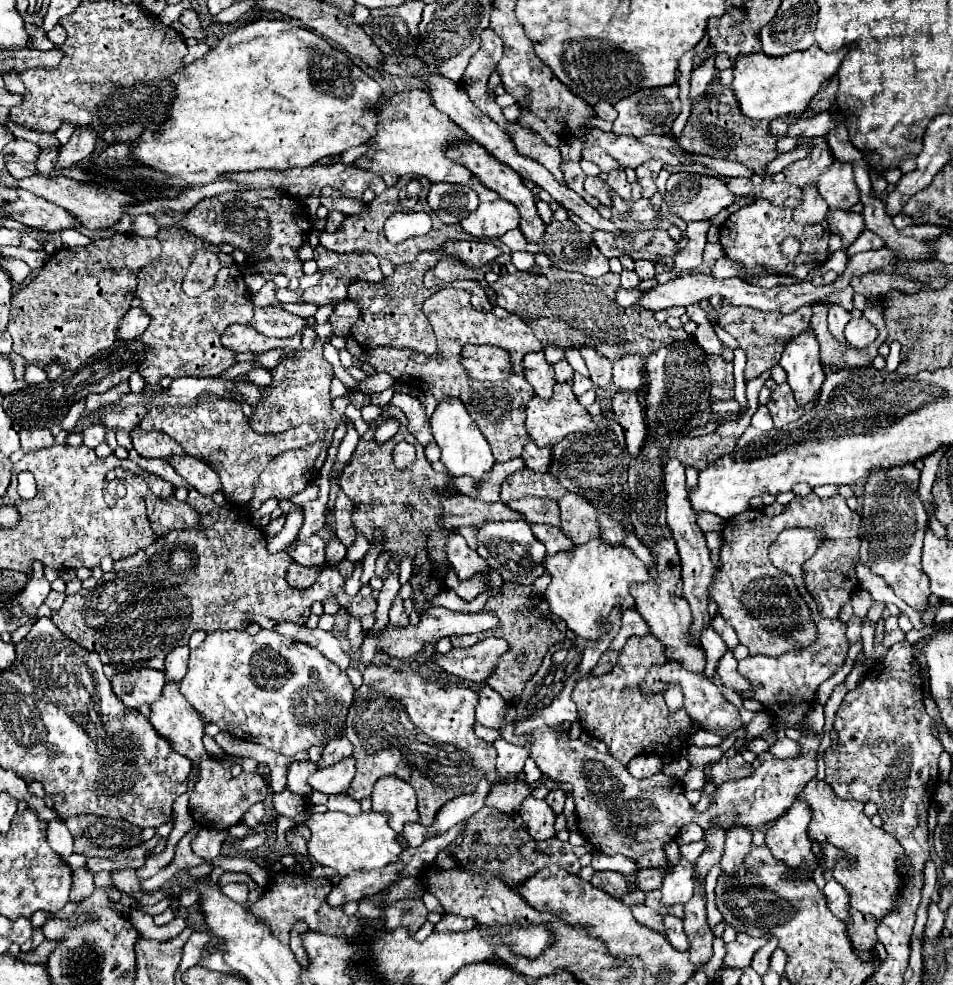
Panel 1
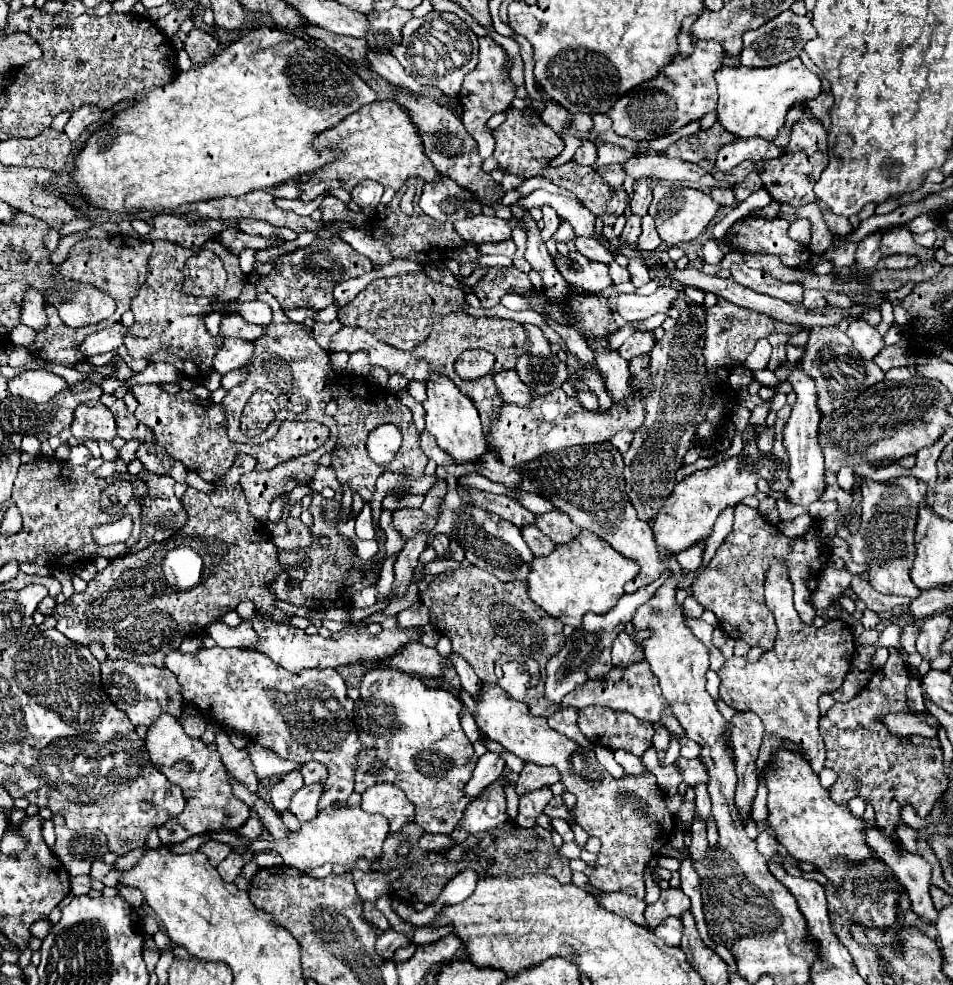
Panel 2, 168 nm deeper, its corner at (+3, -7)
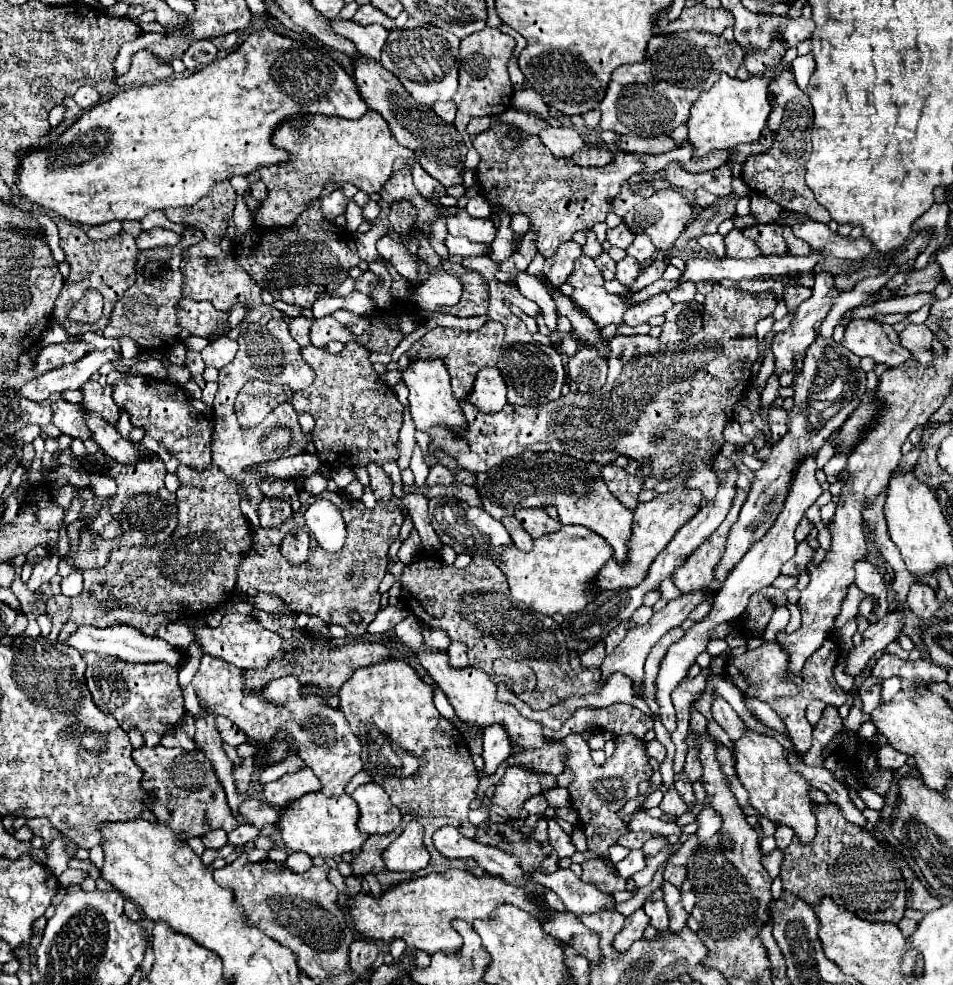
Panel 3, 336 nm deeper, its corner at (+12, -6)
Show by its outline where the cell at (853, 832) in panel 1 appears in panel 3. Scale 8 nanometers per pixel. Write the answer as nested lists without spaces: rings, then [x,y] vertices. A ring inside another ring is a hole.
[[[750,729],[744,731],[740,741],[734,741],[736,753],[736,773],[750,793],[750,805],[776,825],[788,825],[800,837],[802,843],[810,843],[816,835],[816,817],[812,813],[810,797],[808,797],[808,781],[800,777],[800,773],[792,771],[786,757],[784,747],[770,735],[754,733]]]

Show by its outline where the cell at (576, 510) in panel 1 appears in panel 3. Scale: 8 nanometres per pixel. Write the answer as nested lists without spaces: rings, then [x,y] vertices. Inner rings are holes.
[[[518,509],[514,517],[520,521],[524,531],[528,531],[528,535],[534,539],[560,529],[560,521],[550,519],[544,509]]]

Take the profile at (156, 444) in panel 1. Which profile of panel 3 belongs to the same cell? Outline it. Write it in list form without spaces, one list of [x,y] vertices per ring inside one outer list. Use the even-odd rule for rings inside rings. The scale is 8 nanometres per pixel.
[[[88,381],[80,387],[82,391],[82,405],[90,411],[100,413],[106,421],[116,423],[120,413],[118,407],[112,399],[112,387],[110,385],[100,385],[98,381]]]

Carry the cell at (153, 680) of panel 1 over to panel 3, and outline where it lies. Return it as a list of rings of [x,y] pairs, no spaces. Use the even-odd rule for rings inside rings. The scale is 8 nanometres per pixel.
[[[84,653],[82,657],[86,661],[86,685],[96,707],[114,715],[124,731],[138,729],[142,733],[168,733],[186,713],[176,667],[168,663],[126,663],[102,653]]]

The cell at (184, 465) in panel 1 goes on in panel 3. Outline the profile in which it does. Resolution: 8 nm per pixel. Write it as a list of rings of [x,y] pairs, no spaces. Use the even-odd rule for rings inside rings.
[[[84,413],[84,421],[88,425],[88,429],[92,429],[92,439],[96,443],[100,443],[102,451],[110,457],[114,457],[120,463],[126,465],[134,465],[140,461],[140,457],[136,455],[136,447],[132,441],[122,439],[116,431],[114,425],[108,425],[108,421],[104,421],[104,417],[100,417],[100,413]]]

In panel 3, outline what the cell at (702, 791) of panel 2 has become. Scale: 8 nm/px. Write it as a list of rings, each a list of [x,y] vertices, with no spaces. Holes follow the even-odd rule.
[[[688,735],[686,737],[686,745],[688,745],[688,753],[686,753],[686,763],[684,763],[684,773],[690,777],[690,781],[694,783],[698,777],[700,777],[700,773],[702,773],[702,765],[700,763],[696,763],[696,753],[698,753],[698,745],[692,741],[692,737]]]

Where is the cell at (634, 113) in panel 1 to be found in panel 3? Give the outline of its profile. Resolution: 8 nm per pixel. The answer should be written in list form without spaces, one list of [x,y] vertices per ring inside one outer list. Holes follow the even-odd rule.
[[[704,31],[658,33],[650,39],[646,59],[642,63],[620,65],[620,69],[612,73],[606,97],[600,103],[600,129],[628,133],[644,139],[670,135],[678,125],[686,123],[690,107],[700,97],[700,93],[708,91],[722,73],[736,77],[736,71],[742,63],[744,51],[736,41],[730,43],[724,37]]]

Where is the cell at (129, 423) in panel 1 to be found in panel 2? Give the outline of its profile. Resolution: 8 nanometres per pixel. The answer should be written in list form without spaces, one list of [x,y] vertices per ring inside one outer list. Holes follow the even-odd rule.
[[[99,400],[85,402],[75,408],[75,420],[71,432],[75,438],[93,438],[93,440],[113,440],[117,436],[117,422],[113,412]]]

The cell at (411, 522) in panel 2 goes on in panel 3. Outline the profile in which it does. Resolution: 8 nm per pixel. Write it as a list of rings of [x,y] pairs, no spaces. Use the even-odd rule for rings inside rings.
[[[324,491],[322,497],[330,497],[332,503],[340,509],[340,511],[348,511],[348,535],[346,535],[346,543],[340,551],[336,553],[328,553],[324,551],[314,535],[310,533],[310,555],[304,563],[300,565],[290,565],[288,561],[282,559],[280,555],[280,543],[282,543],[282,537],[284,537],[284,529],[290,529],[292,523],[296,525],[304,525],[304,511],[306,507],[302,507],[300,511],[294,513],[292,519],[286,521],[286,525],[280,525],[280,527],[258,527],[252,531],[252,547],[244,553],[240,565],[238,565],[238,581],[236,581],[236,589],[238,591],[248,591],[248,589],[254,589],[254,591],[262,591],[262,593],[272,593],[272,595],[278,595],[282,597],[288,607],[294,611],[294,613],[308,613],[308,615],[316,615],[320,617],[324,623],[334,623],[334,625],[342,625],[344,629],[348,629],[350,635],[362,635],[366,633],[366,627],[368,623],[374,619],[374,615],[378,613],[380,609],[380,593],[378,593],[378,585],[384,577],[384,573],[388,571],[386,567],[386,553],[390,549],[390,545],[394,543],[394,539],[398,537],[398,531],[402,527],[402,515],[398,511],[396,505],[376,505],[372,511],[364,507],[362,501],[358,499],[352,499],[348,495],[338,495],[338,493],[332,493],[332,491]],[[350,611],[360,611],[360,615],[364,617],[364,621],[360,625],[352,625],[350,623],[350,617],[348,613]]]

